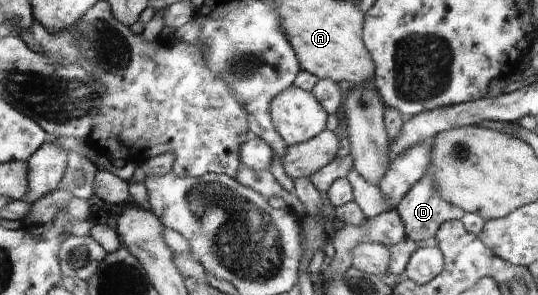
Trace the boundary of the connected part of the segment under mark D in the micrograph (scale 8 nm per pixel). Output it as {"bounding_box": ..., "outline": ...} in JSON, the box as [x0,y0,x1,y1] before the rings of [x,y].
{"bounding_box":[395,176,465,242],"outline":[[[426,176],[404,195],[395,209],[404,224],[407,239],[414,242],[434,239],[445,222],[460,220],[465,213],[462,208],[440,199],[432,179]]]}

